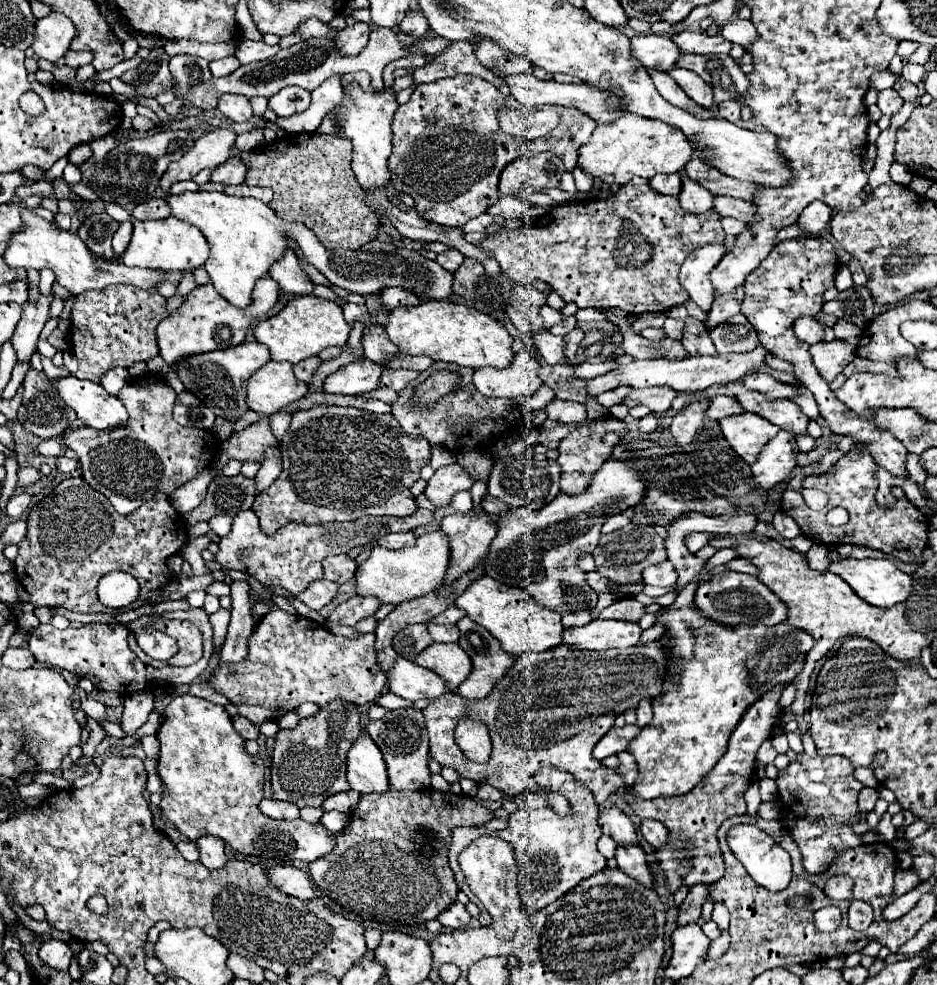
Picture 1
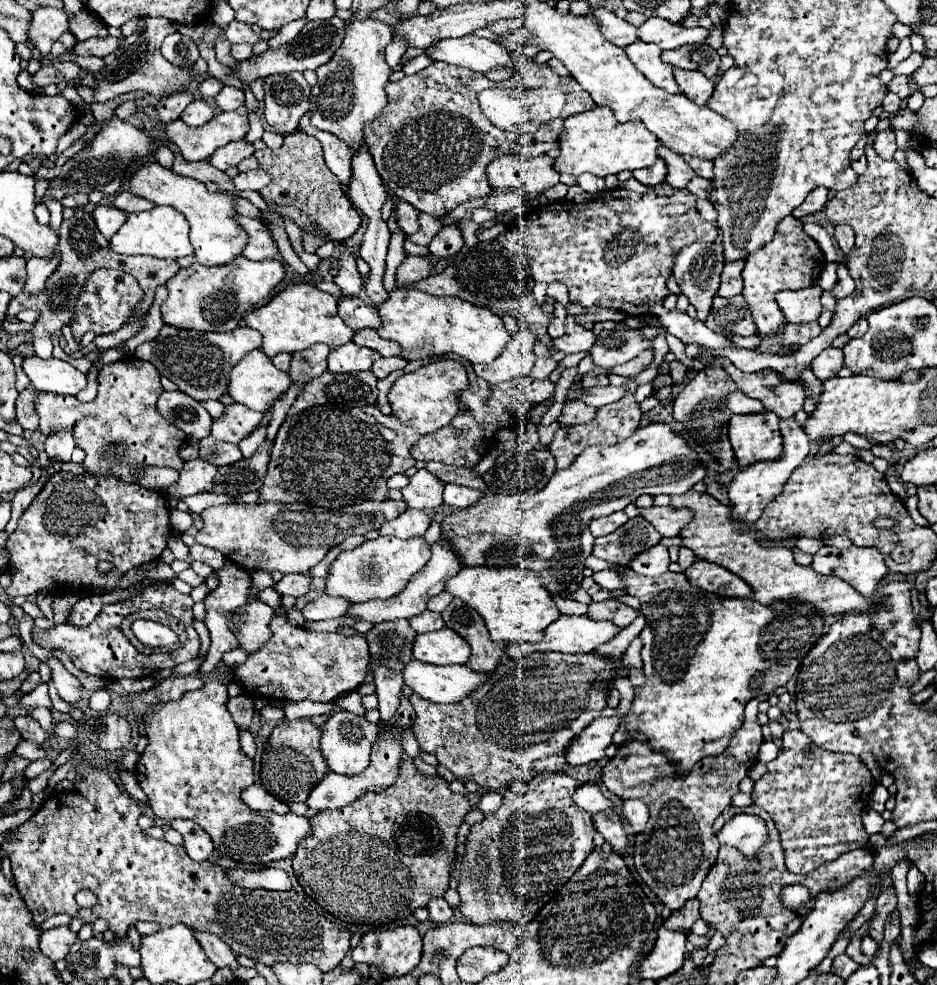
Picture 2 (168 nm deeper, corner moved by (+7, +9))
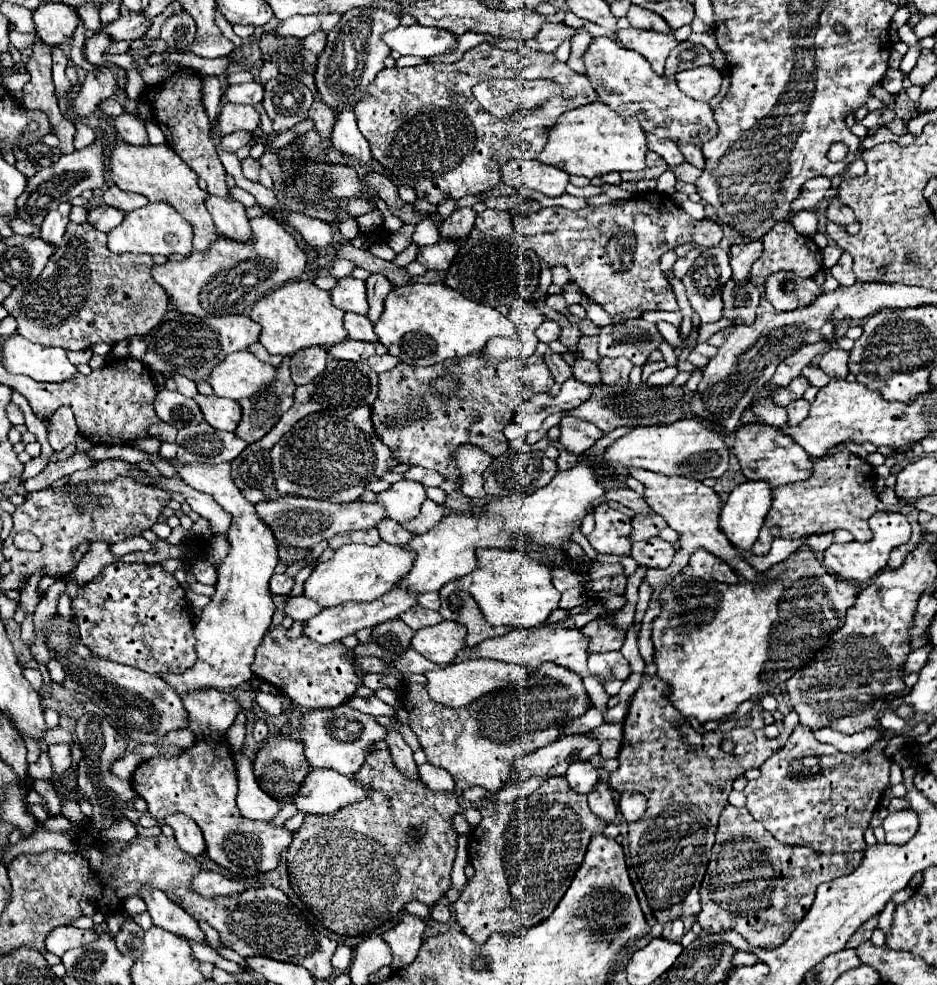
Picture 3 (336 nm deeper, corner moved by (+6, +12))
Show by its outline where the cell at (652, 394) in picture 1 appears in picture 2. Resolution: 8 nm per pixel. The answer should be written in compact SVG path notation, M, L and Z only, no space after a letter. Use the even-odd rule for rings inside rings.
M572 385L566 397L568 399L580 399L586 405L592 405L592 407L604 407L604 405L608 405L612 401L618 401L622 395L624 395L624 387L608 385L608 387L596 387L592 391L586 391L582 387Z

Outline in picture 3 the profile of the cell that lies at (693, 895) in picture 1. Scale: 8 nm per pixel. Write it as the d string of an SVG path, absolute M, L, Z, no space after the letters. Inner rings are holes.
M681 916L681 918L675 918L675 920L671 920L671 922L667 922L665 926L663 926L663 938L665 940L671 940L671 942L679 942L683 936L685 936L685 932L689 932L691 930L691 926L695 924L697 920L693 918L693 916Z

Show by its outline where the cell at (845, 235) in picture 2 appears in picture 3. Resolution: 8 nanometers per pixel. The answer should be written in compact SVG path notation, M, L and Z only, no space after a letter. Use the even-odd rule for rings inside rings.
M833 196L829 200L827 218L833 220L833 222L837 222L837 224L843 224L843 226L849 226L851 222L855 222L855 214L849 210L849 206L841 204L841 200L837 200L837 196Z

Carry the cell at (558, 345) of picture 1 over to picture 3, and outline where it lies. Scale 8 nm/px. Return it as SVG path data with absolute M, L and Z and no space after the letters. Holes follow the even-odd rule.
M583 336L579 340L579 350L581 350L581 356L587 358L587 360L599 360L599 352L597 352L597 346L599 346L599 338L597 336Z

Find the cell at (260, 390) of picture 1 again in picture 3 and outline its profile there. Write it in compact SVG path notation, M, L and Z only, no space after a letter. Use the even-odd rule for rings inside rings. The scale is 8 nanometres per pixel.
M233 352L209 374L215 396L241 400L251 398L275 378L275 368L257 360L251 352Z

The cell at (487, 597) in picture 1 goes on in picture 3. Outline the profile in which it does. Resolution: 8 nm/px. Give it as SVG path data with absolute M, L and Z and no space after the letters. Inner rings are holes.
M479 548L475 554L479 566L471 574L459 578L459 586L477 600L491 626L541 626L549 614L559 608L561 594L551 582L551 570L531 558L525 550Z

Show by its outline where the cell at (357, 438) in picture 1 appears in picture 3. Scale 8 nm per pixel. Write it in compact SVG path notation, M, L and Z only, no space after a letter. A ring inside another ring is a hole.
M369 406L351 408L351 410L323 410L309 414L299 420L271 450L271 468L275 476L277 490L281 494L305 496L305 498L321 498L333 502L353 502L359 494L365 492L365 486L373 480L379 480L391 466L397 466L397 458L393 458L391 450L377 438L371 424Z

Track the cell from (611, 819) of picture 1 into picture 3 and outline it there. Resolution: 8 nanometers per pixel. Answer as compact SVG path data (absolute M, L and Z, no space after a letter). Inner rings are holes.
M571 760L565 778L569 780L571 788L579 794L589 794L599 782L599 774L589 760Z

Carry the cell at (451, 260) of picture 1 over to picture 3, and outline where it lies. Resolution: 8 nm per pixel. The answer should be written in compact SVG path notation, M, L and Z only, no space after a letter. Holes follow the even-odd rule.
M457 208L449 218L441 224L441 238L461 238L473 230L477 212L471 208Z

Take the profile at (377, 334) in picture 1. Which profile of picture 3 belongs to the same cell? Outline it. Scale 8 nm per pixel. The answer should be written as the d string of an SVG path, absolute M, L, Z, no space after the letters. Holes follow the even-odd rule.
M353 276L337 280L337 284L331 288L331 302L341 308L355 314L367 314L367 296L365 296L365 282L357 280Z

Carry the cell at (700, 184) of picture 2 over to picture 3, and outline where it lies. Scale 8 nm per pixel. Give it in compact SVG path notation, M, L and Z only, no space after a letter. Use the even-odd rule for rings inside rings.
M683 162L683 164L679 164L677 168L673 168L673 174L675 174L677 180L681 180L681 182L695 182L697 176L701 176L701 170L699 170L699 168L693 168L693 166L687 164L687 162Z

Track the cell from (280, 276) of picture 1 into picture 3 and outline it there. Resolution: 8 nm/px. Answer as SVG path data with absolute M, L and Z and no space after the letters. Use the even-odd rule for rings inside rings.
M207 194L205 206L207 206L207 212L211 214L219 234L223 234L231 240L249 242L249 238L251 238L249 228L251 226L249 226L249 220L245 216L243 204L231 200L231 198L221 198L221 196Z

